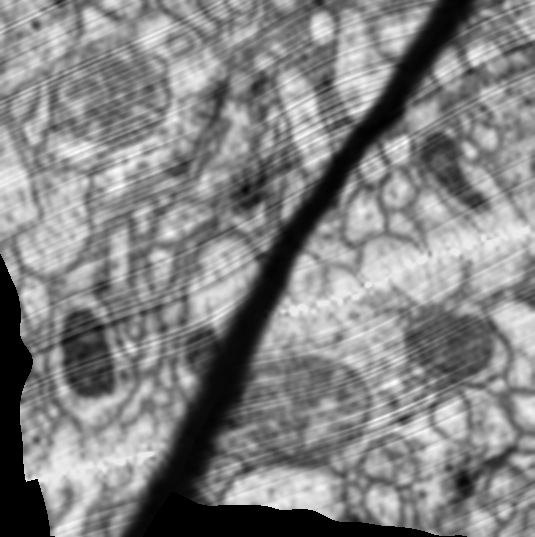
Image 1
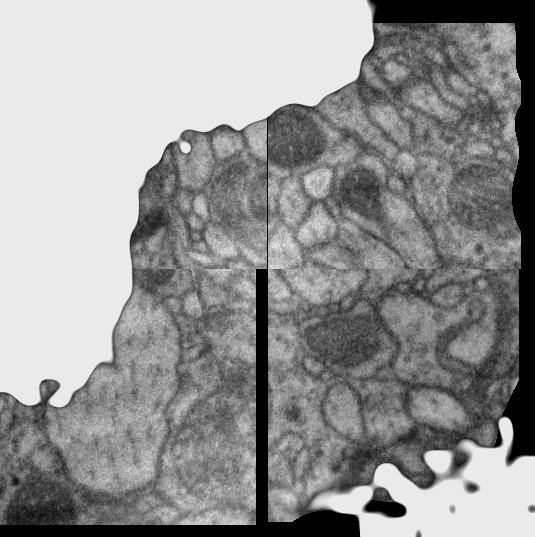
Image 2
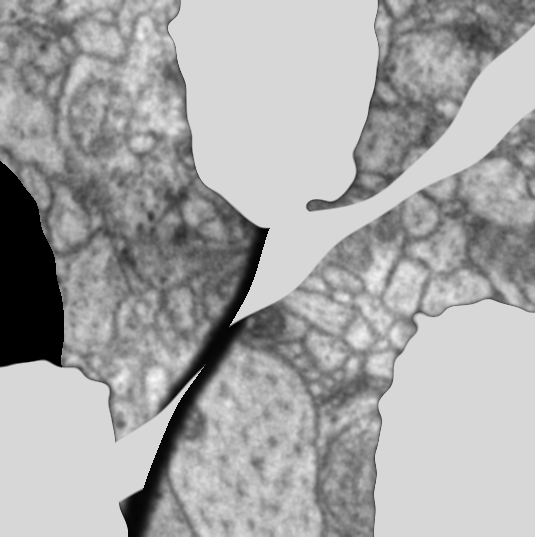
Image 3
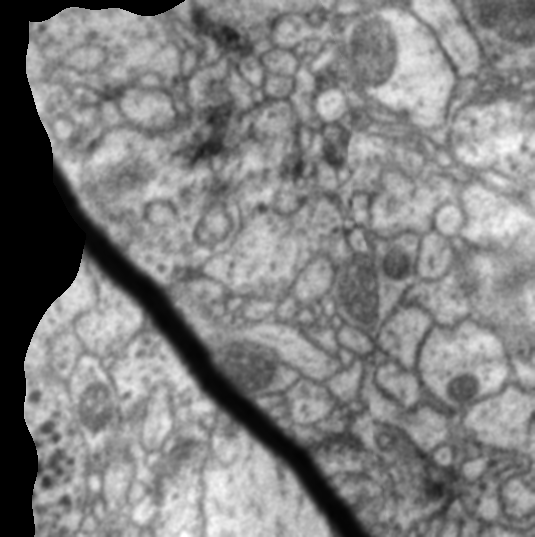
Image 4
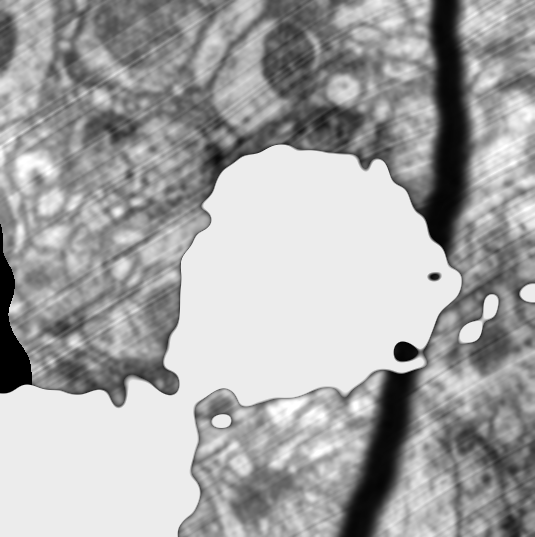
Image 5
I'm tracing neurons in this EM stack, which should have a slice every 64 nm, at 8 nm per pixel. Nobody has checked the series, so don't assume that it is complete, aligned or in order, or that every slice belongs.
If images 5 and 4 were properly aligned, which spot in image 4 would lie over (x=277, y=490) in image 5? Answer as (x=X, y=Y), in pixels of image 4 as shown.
(x=410, y=483)

